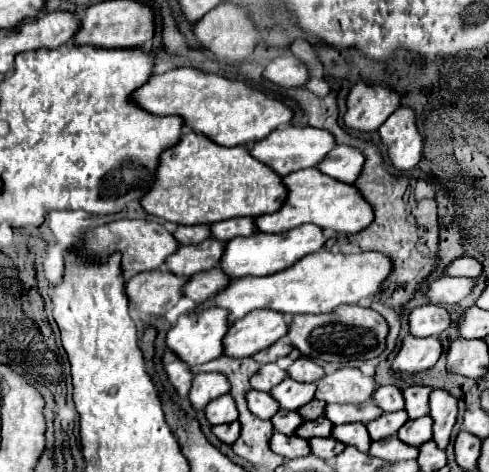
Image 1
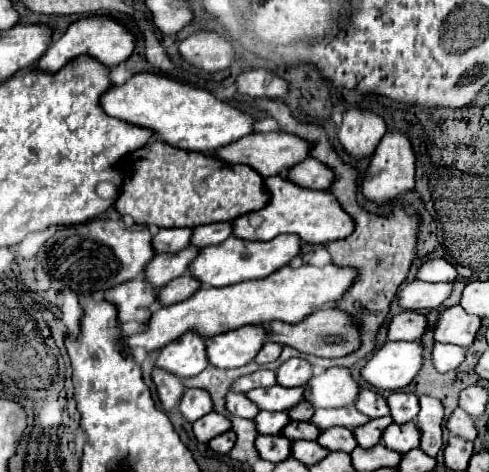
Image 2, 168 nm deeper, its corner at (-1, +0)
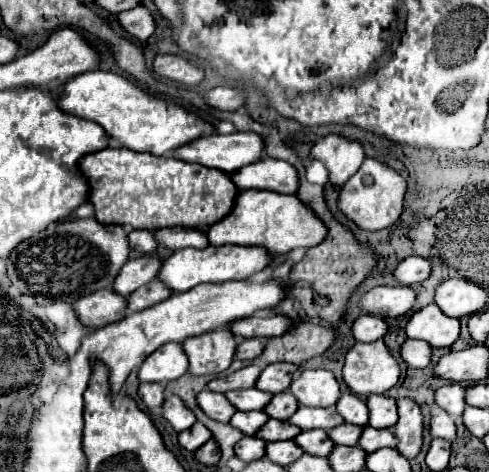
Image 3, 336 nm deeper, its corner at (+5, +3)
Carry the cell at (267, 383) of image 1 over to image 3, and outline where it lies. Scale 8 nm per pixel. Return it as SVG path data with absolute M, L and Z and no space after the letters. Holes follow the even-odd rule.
M251 364L247 368L241 368L241 370L233 372L233 374L229 374L229 376L213 378L207 384L207 390L213 390L213 392L229 392L229 390L243 390L243 388L255 386L261 370L263 368L259 368L257 364Z

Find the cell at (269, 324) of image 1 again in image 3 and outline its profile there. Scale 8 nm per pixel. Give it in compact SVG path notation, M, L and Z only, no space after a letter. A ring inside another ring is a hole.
M219 328L197 338L187 338L183 348L189 356L191 374L221 374L231 366L235 358L237 336L229 328Z

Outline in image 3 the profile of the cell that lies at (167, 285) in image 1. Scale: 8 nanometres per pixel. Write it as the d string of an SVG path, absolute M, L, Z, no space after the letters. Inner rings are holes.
M113 288L97 290L77 300L75 312L85 326L101 328L125 318L125 296L117 294Z

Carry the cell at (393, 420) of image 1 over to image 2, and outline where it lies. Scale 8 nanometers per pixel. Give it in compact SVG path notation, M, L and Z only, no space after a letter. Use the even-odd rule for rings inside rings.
M391 417L371 419L371 421L367 421L365 425L353 429L353 437L355 437L355 441L357 441L359 447L365 447L365 449L367 449L367 447L373 447L373 445L379 443L379 437L381 437L383 429L385 429L387 425L391 425L391 423L393 423Z

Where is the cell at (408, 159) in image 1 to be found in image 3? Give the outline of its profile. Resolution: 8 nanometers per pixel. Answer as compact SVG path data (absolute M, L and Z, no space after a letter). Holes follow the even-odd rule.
M365 158L363 166L341 188L339 208L357 226L361 226L365 230L381 230L399 218L401 208L403 208L405 190L407 190L407 182L397 170L389 168L387 164L379 162L377 158Z

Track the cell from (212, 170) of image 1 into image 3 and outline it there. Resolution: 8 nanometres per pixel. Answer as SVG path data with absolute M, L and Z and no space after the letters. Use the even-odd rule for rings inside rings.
M125 146L89 154L79 162L79 168L91 184L89 200L95 206L95 218L103 224L121 224L125 228L159 230L183 226L207 230L211 224L231 214L239 194L237 186L229 182L231 174L223 170L189 164L179 158L135 152Z

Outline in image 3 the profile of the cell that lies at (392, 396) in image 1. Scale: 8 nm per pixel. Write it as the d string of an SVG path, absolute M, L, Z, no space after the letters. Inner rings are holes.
M345 392L337 402L337 412L345 418L345 422L365 426L369 422L369 408L363 398L357 398L353 392Z

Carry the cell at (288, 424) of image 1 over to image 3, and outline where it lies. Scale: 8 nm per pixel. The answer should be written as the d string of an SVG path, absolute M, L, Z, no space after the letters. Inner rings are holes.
M251 410L251 412L237 412L233 418L231 418L231 426L239 428L243 434L247 436L253 436L257 434L257 430L269 420L269 416L265 412L257 412L257 410Z

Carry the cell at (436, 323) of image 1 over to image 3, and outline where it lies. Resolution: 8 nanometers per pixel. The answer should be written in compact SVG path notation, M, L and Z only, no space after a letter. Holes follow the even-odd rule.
M365 314L355 320L353 324L353 336L357 342L375 342L381 340L389 332L389 324L385 318L377 318L375 314Z

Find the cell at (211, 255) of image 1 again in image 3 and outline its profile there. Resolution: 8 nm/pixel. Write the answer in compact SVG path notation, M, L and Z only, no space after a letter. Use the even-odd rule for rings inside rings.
M149 254L149 256L135 256L131 258L121 274L113 282L113 290L119 292L121 296L129 296L133 290L139 286L149 284L151 280L157 278L157 266L161 266L165 258L159 254Z

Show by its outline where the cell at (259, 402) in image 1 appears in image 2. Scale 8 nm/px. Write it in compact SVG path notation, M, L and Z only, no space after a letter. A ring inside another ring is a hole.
M231 391L225 395L225 407L231 415L243 419L253 419L259 413L259 409L255 409L255 405L251 405L251 401L247 401L245 395L231 393Z

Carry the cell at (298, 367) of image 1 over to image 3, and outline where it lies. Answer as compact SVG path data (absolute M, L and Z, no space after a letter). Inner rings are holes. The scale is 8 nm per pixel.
M275 362L275 364L269 364L259 380L257 380L257 388L259 390L265 390L269 394L279 394L279 392L285 392L293 380L293 374L297 372L297 364L291 364L291 362Z

